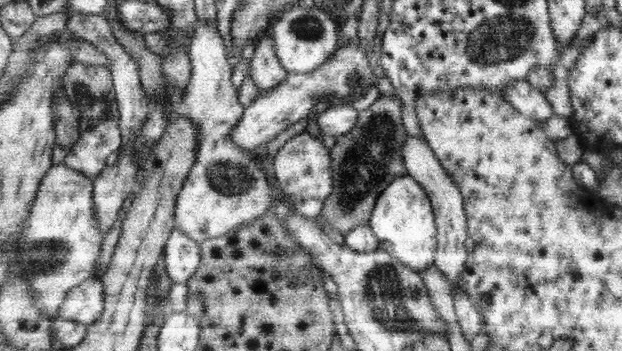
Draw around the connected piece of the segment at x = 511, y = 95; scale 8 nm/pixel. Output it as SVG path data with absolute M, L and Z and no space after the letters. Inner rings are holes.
M527 80L510 81L504 87L502 97L513 106L515 111L540 124L554 115L544 92L535 89Z

